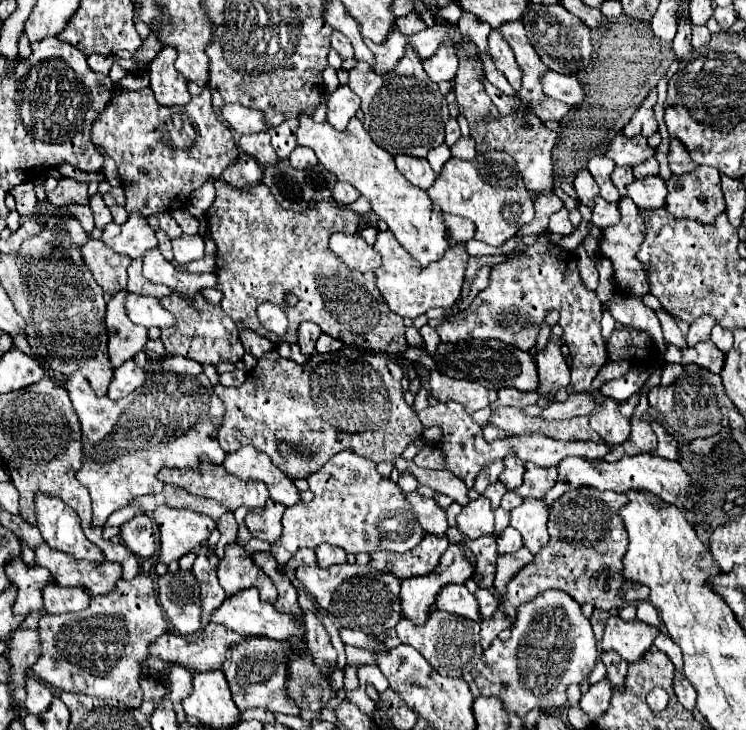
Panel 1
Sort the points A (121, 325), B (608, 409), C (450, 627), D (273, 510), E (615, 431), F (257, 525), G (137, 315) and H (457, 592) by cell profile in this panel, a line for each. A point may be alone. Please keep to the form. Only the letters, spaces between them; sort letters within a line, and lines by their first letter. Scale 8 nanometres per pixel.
A
B E
C
D F
G
H

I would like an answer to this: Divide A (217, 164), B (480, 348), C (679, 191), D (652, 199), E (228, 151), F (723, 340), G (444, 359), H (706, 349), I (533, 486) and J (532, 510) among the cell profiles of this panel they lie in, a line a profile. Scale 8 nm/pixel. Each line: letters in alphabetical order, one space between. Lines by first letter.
A E
B G
C
D
F
H
I
J

